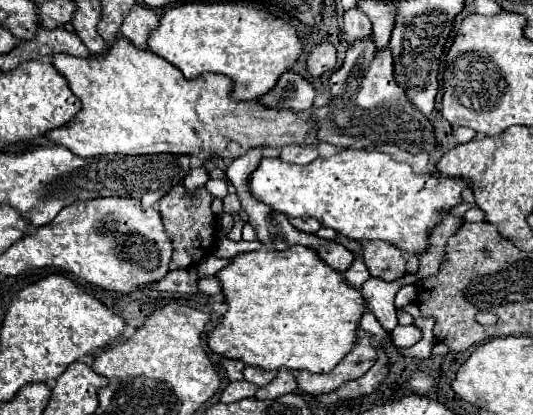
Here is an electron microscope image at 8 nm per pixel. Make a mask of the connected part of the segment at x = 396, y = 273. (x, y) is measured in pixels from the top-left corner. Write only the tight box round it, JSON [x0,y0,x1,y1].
[364,241,406,281]

